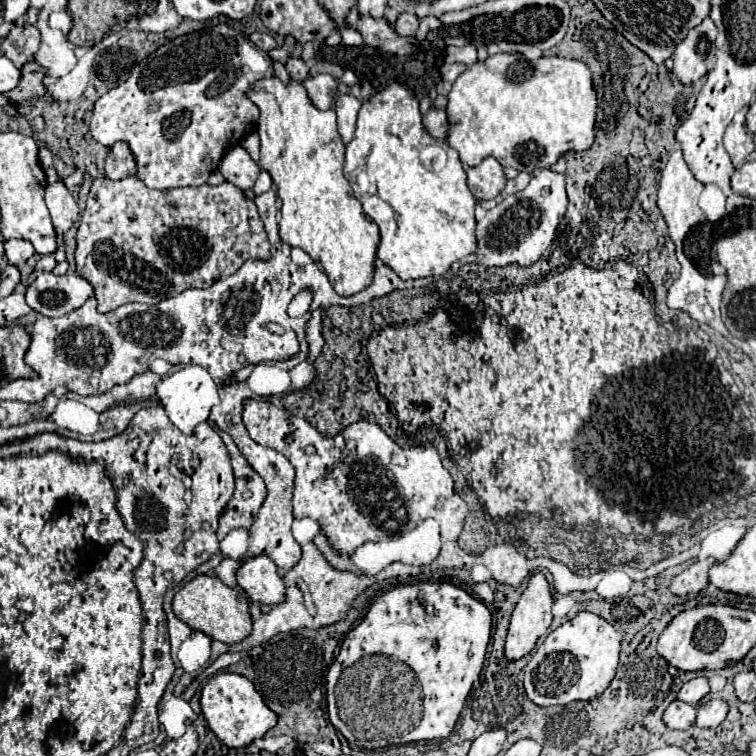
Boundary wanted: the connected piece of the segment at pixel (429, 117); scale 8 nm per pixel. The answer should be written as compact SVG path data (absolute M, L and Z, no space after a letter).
M431 109L423 113L423 125L427 133L435 139L445 139L447 135L447 115L443 109Z

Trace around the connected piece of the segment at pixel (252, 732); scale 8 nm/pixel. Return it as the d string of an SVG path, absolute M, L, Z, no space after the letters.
M217 673L201 691L201 709L209 729L231 749L249 747L255 739L263 737L277 725L277 715L263 703L263 697L257 693L253 683L237 673Z

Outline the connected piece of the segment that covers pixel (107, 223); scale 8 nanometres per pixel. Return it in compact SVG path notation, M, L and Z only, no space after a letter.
M137 175L121 181L111 181L105 177L93 181L87 209L81 217L81 225L77 231L75 251L77 273L93 285L95 297L99 301L97 309L101 313L113 311L119 305L131 301L155 305L191 287L205 289L219 277L233 275L245 261L267 261L269 257L269 241L263 221L259 219L255 203L245 199L239 187L225 181L217 187L201 185L159 191L147 189Z

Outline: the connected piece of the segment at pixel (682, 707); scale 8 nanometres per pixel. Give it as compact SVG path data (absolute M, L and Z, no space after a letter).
M673 701L665 713L663 713L663 723L669 729L677 729L677 731L687 731L693 723L695 723L695 707L691 707L689 703L679 703Z

